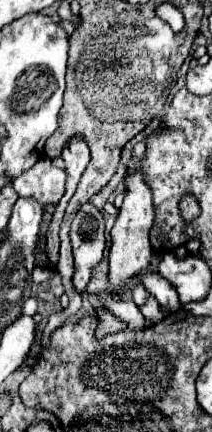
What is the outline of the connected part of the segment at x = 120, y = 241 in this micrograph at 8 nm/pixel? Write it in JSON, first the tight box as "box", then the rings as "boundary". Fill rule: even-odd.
{"box":[109,166,153,286],"boundary":[[[137,166],[133,174],[127,174],[127,196],[119,208],[117,222],[111,230],[111,254],[109,254],[109,286],[123,284],[129,276],[135,276],[139,270],[147,268],[153,250],[151,250],[151,226],[153,226],[153,200],[151,200],[151,190],[143,182],[143,174]]]}

